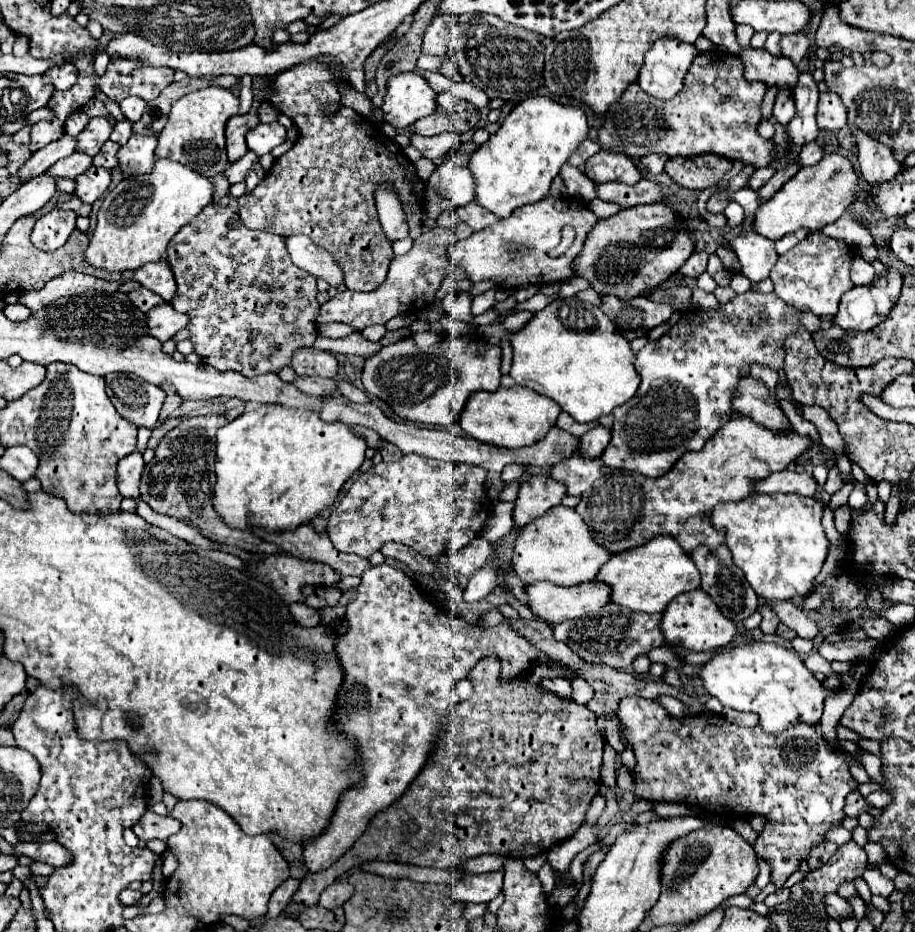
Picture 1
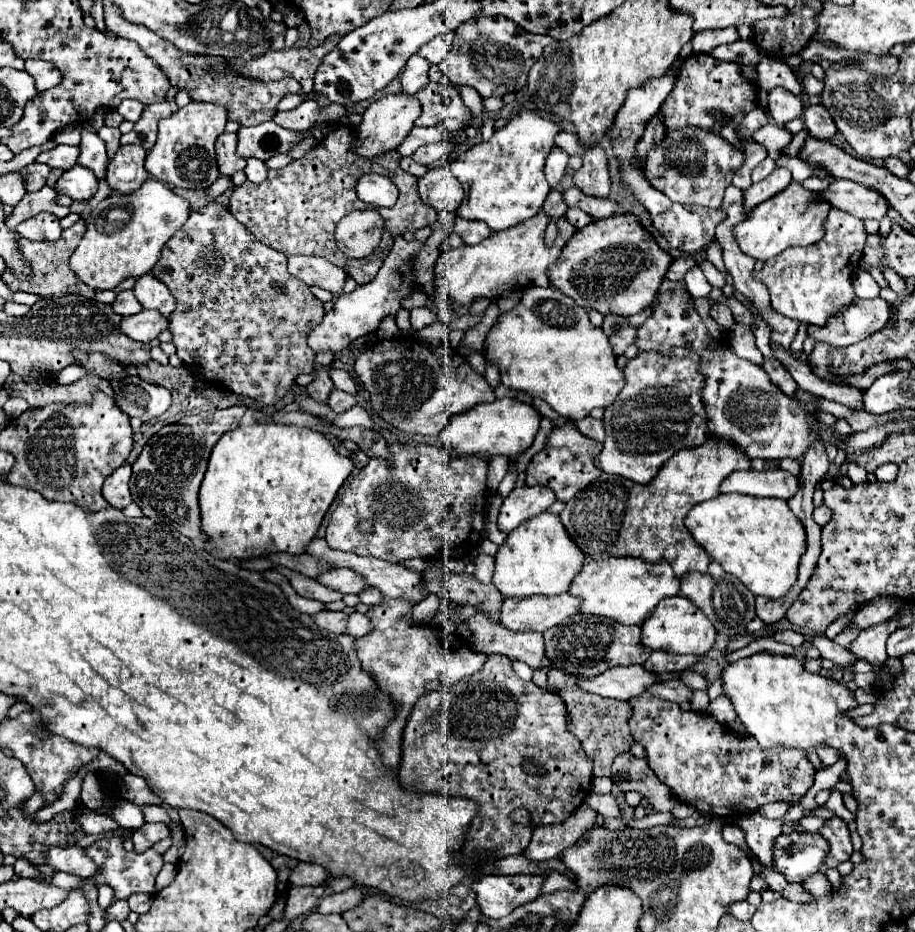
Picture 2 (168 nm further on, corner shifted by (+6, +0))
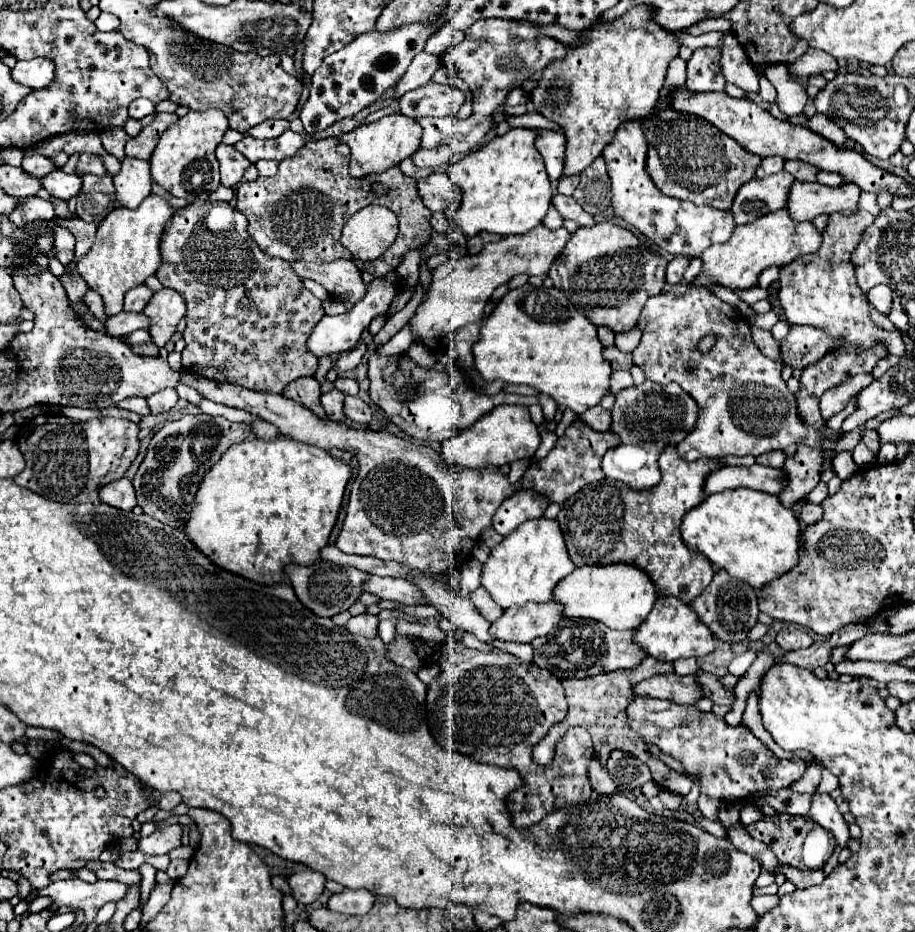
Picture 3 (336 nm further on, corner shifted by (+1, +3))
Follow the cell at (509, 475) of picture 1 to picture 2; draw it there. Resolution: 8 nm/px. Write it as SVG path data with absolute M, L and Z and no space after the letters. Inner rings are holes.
M493 457L489 459L489 473L487 473L487 487L491 491L497 491L501 479L505 477L507 473L507 457Z

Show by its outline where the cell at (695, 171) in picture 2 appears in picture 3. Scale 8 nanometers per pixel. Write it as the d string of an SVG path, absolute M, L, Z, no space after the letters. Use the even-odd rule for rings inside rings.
M678 110L650 114L644 120L644 134L648 140L646 170L654 184L666 196L688 200L698 206L730 210L738 188L754 178L762 160L710 122Z

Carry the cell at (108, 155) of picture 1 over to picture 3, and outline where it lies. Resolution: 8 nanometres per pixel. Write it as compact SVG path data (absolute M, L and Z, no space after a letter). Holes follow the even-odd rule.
M80 154L80 160L78 160L78 166L76 166L76 174L96 174L96 176L104 176L106 174L106 168L102 164L102 156L98 154Z

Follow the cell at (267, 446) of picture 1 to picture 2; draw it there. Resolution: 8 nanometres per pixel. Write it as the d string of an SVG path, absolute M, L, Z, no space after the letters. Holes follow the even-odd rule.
M251 423L249 427L237 427L225 433L209 457L209 467L199 491L201 529L207 533L209 551L219 559L237 561L263 557L261 553L305 553L305 547L311 543L311 537L317 535L329 505L353 467L353 461L339 455L323 433L307 427Z

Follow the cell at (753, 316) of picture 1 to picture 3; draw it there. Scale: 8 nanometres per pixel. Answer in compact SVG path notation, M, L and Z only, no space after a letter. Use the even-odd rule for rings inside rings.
M644 380L640 386L624 388L616 394L616 402L612 408L612 432L620 436L624 448L630 450L608 450L602 458L602 470L608 478L620 480L634 490L652 488L660 482L658 458L666 446L680 444L690 430L696 426L698 406L694 398L684 392L676 382L666 386L656 384L652 380Z

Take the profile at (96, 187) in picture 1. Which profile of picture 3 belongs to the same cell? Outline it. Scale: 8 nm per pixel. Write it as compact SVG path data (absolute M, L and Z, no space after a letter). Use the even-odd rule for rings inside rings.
M54 170L52 174L44 176L44 188L50 192L50 196L60 200L74 198L82 188L82 176L78 174L66 174L62 170Z

